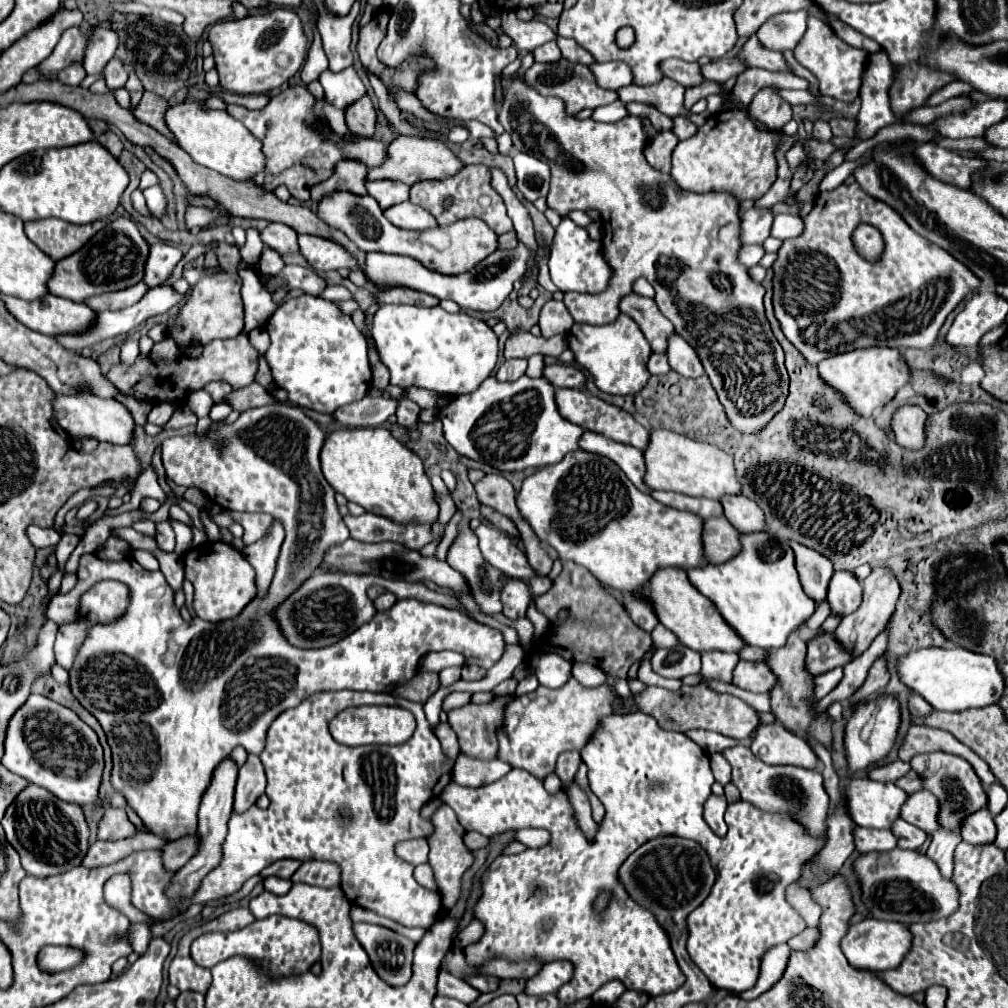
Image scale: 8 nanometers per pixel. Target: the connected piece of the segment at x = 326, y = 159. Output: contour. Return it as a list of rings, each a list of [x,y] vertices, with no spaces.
[[[294,86],[272,96],[270,102],[262,110],[228,106],[228,114],[240,120],[262,142],[266,166],[260,176],[252,178],[256,186],[262,186],[264,190],[274,192],[280,184],[284,184],[296,200],[306,202],[310,200],[310,188],[314,184],[328,180],[328,176],[332,176],[334,166],[342,156],[340,156],[340,150],[332,142],[324,140],[320,134],[316,134],[308,126],[308,124],[320,124],[312,114],[314,102],[316,100],[306,90],[306,86]]]

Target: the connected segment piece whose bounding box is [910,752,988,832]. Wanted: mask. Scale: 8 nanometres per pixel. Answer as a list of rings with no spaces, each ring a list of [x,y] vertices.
[[[946,752],[916,754],[910,760],[910,766],[924,780],[924,790],[932,792],[938,798],[938,804],[940,804],[938,820],[940,820],[942,828],[948,828],[952,832],[960,832],[960,824],[964,822],[964,818],[968,818],[968,814],[972,814],[972,812],[978,812],[988,802],[986,792],[980,784],[980,778],[972,770],[972,766],[960,756],[952,756]]]

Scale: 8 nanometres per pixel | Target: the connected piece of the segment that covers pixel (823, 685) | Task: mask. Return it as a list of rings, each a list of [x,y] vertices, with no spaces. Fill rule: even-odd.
[[[834,668],[832,672],[826,672],[826,674],[822,674],[822,676],[816,676],[814,680],[816,680],[816,684],[814,684],[814,688],[816,688],[816,692],[812,694],[812,702],[814,700],[820,700],[820,698],[824,698],[828,692],[832,692],[832,688],[842,680],[842,668]]]

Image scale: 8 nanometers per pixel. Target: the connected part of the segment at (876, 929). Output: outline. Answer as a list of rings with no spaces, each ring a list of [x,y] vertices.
[[[866,918],[850,926],[842,940],[842,952],[850,960],[852,968],[868,970],[868,972],[882,972],[896,968],[900,960],[904,960],[904,956],[908,954],[910,946],[912,946],[912,932],[904,924],[874,920],[874,918]]]

